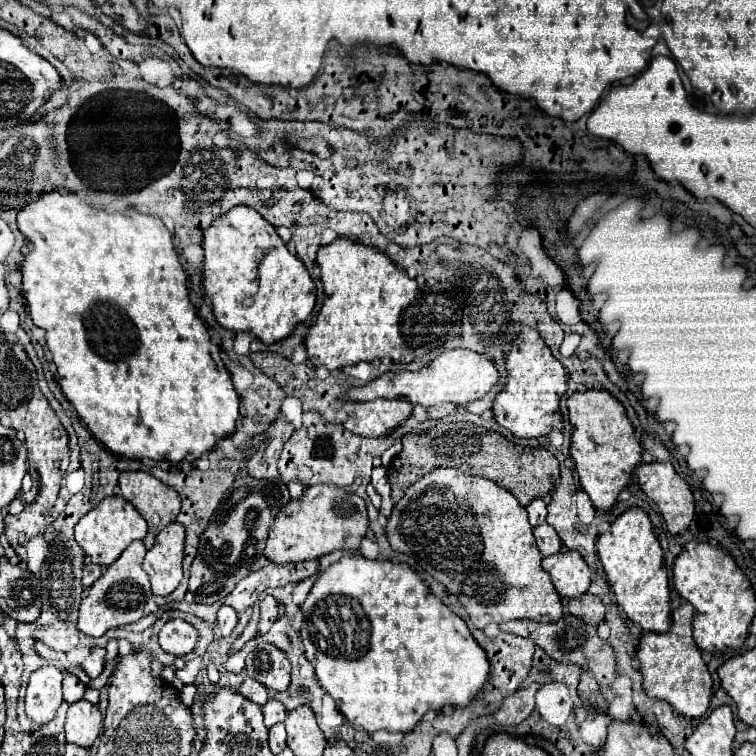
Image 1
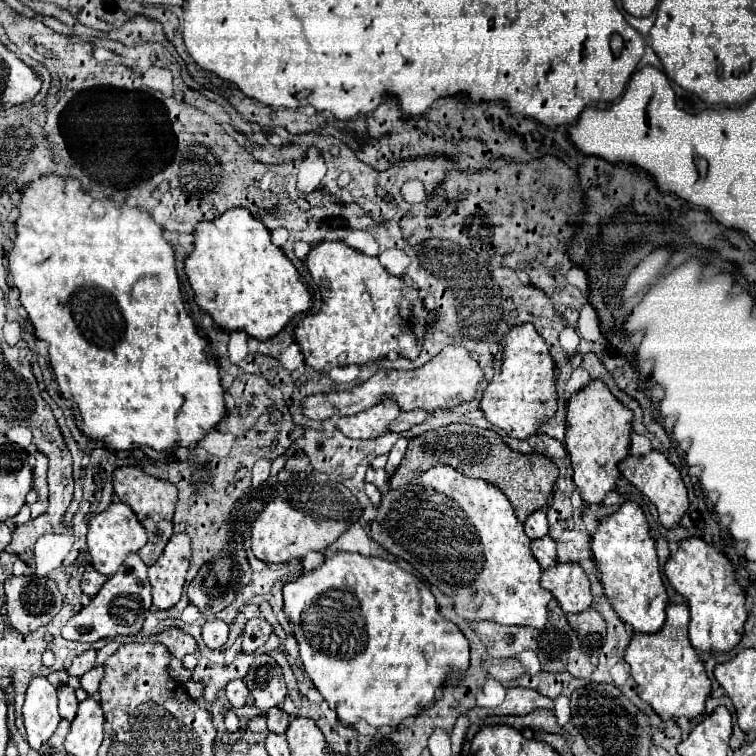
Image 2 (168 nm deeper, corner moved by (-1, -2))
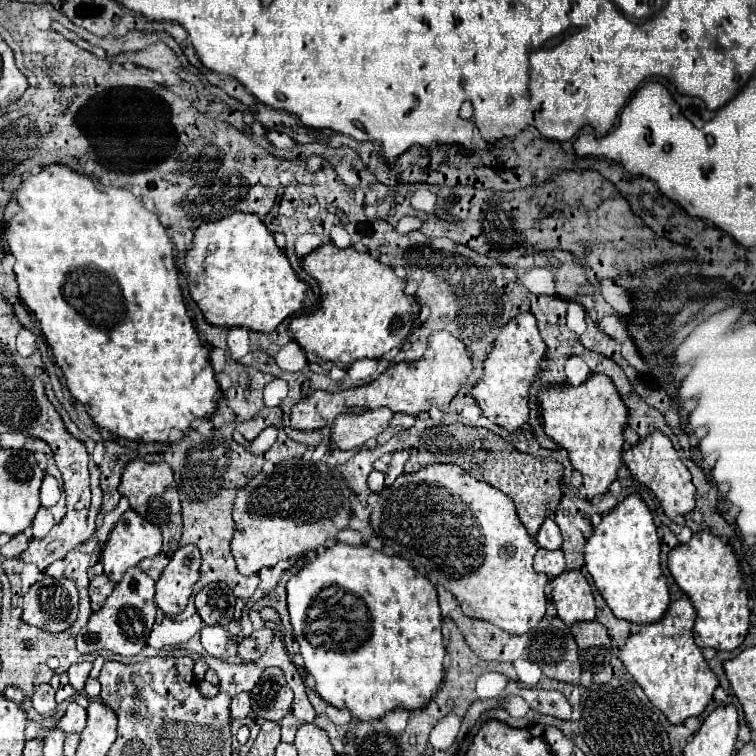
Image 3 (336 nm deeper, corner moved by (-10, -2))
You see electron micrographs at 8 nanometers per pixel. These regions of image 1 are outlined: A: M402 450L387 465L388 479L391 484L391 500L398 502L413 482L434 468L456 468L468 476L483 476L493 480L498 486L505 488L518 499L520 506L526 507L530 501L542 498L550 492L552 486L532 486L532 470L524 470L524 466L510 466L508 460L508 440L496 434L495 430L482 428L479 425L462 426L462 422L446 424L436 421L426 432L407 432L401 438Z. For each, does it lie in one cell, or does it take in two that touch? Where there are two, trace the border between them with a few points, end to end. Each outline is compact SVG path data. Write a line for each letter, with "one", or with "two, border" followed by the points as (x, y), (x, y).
A: one

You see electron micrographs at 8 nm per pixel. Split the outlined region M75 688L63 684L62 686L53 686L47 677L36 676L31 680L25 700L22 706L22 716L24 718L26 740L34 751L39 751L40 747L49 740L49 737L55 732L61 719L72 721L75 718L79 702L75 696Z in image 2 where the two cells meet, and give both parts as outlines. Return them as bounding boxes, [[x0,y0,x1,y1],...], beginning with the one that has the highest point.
[[22,676,61,751],[57,684,79,721]]

